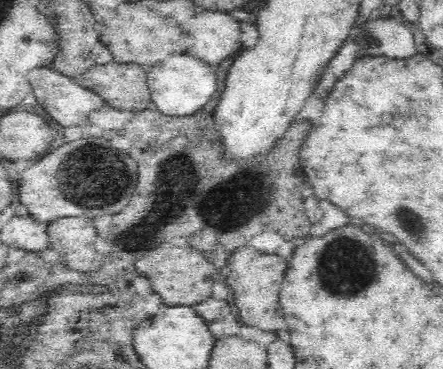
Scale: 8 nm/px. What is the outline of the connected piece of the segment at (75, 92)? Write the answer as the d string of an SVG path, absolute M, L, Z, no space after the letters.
M38 68L38 70L30 70L28 74L30 78L30 84L32 85L33 94L37 98L37 102L40 102L42 108L46 108L46 112L60 124L60 126L80 126L86 117L90 114L90 111L100 110L104 107L105 100L90 92L88 88L82 88L73 81L71 77L68 77L61 72L54 72L50 68Z

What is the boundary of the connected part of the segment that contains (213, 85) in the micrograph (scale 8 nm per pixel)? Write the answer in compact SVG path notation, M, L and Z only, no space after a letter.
M170 54L148 72L148 86L154 104L162 114L180 117L198 112L212 96L216 96L220 85L216 82L216 68L210 64L192 56Z

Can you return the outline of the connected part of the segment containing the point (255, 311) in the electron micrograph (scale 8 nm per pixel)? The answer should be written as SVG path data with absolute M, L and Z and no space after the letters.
M249 244L248 246L238 246L228 256L225 264L230 266L231 271L227 275L227 285L233 290L240 323L256 326L266 332L276 333L276 330L286 330L286 320L282 318L279 294L289 261L280 254L268 254L258 250L257 246Z

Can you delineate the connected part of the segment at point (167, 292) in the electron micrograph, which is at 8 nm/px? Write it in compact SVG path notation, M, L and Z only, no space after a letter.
M164 242L160 248L154 248L148 256L136 260L136 270L146 274L152 282L156 294L162 296L163 306L193 306L212 296L212 284L216 268L194 248L176 248L170 242Z

